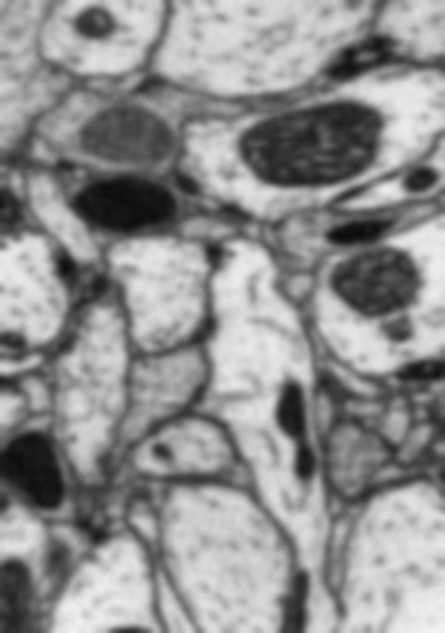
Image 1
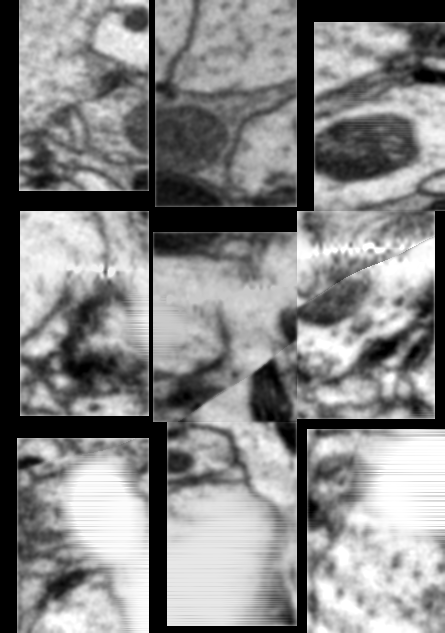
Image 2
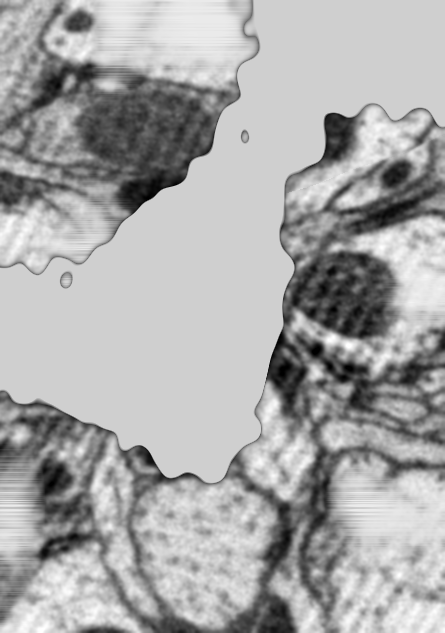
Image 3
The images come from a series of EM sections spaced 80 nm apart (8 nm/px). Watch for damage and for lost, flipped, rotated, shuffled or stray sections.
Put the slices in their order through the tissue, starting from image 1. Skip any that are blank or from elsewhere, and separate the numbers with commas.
1, 2, 3

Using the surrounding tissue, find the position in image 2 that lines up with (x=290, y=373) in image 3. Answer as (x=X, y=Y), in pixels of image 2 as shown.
(x=279, y=411)

